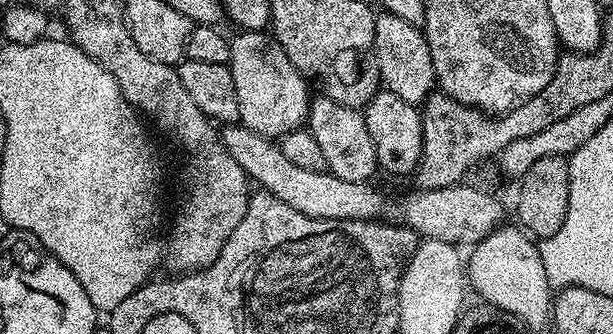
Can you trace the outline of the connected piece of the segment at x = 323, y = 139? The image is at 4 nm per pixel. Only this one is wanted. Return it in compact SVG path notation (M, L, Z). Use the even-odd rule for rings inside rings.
M325 97L315 98L310 104L308 130L324 152L329 174L353 183L369 183L375 178L374 171L379 170L376 145L372 145L372 133L368 133L365 114L359 108L340 105L340 101Z

